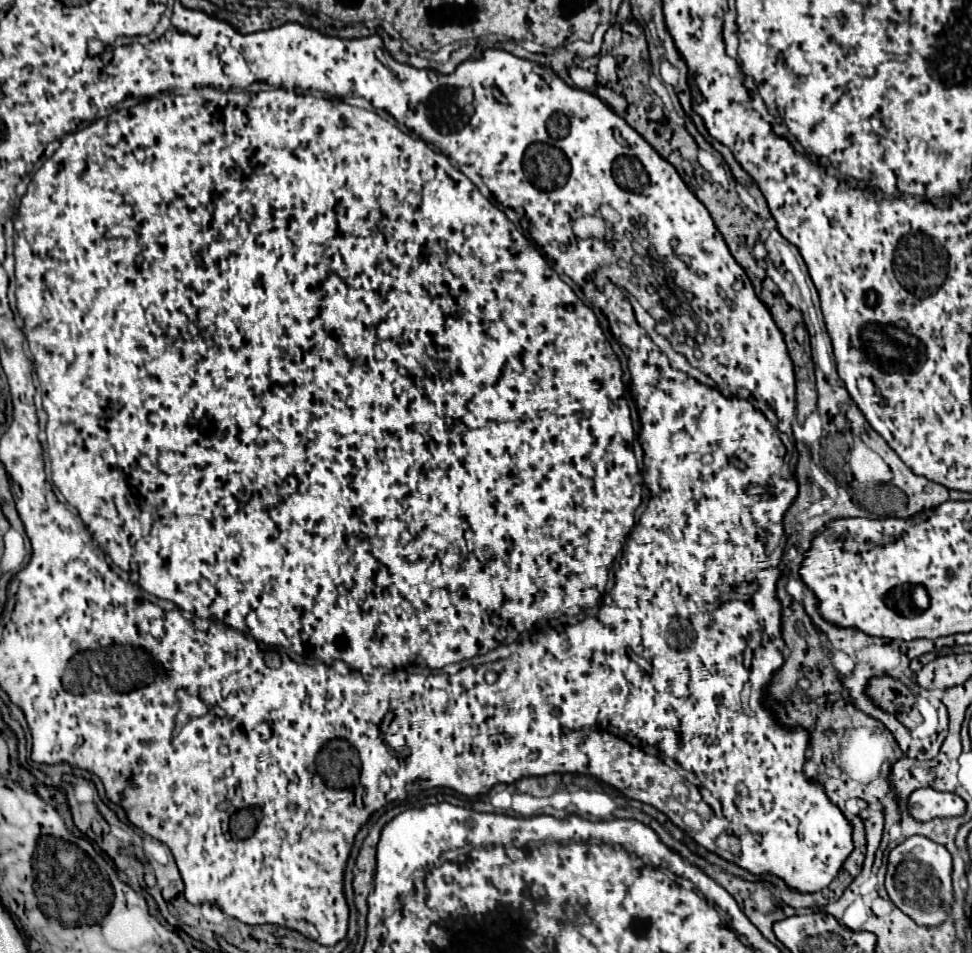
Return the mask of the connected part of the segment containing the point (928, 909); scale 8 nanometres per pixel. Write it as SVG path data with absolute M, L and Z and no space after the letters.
M911 836L889 852L885 890L893 904L921 926L937 926L947 918L953 900L951 854L945 846L925 838Z

